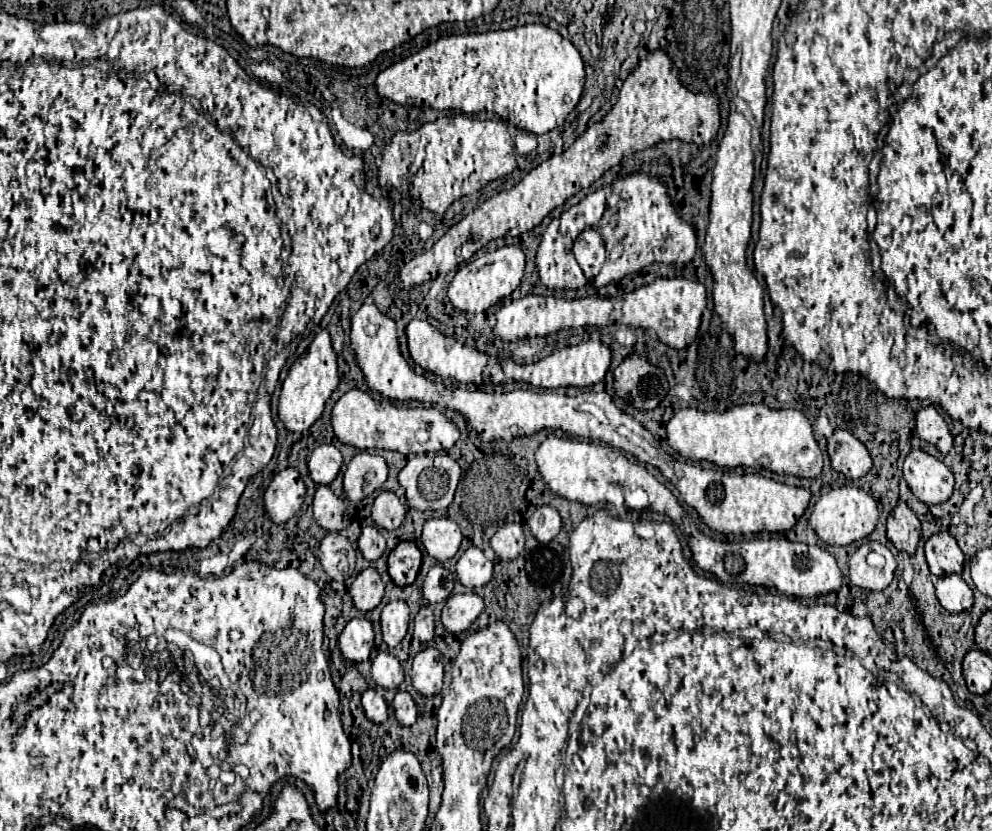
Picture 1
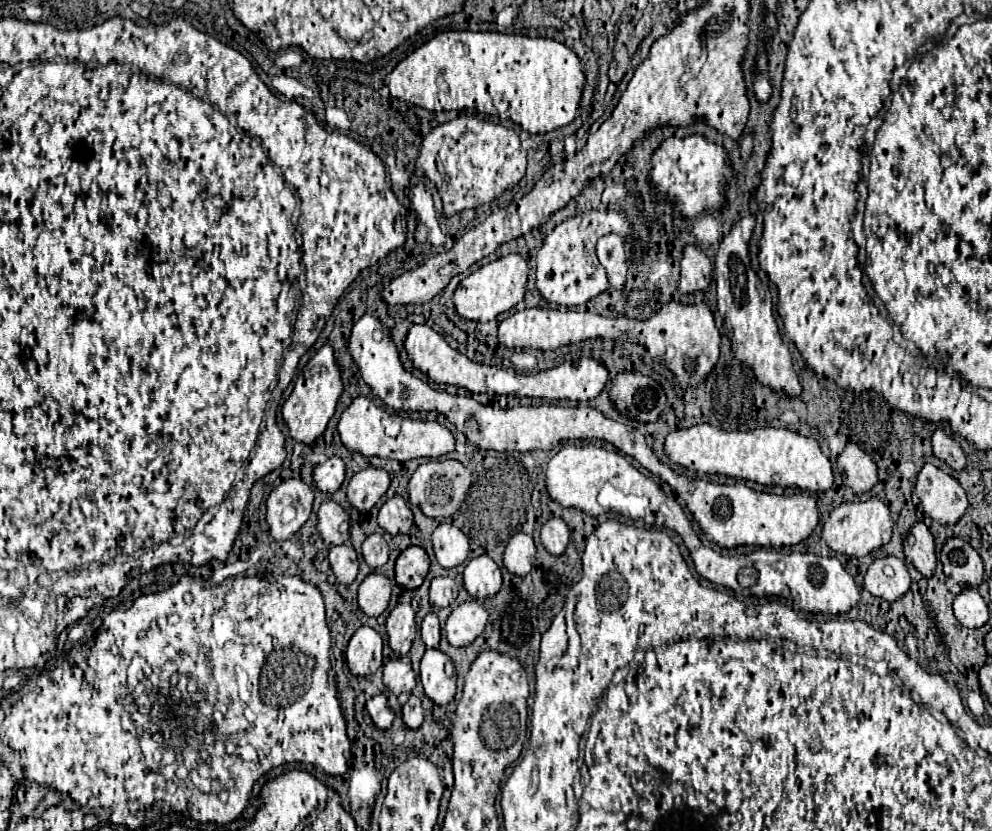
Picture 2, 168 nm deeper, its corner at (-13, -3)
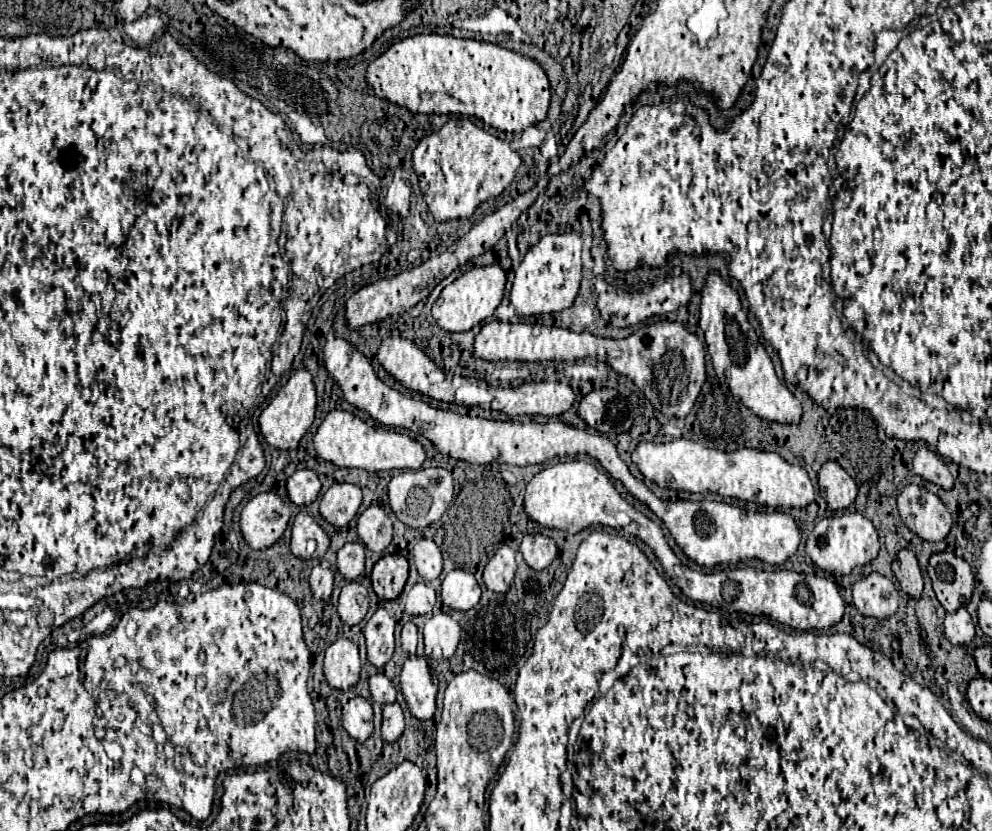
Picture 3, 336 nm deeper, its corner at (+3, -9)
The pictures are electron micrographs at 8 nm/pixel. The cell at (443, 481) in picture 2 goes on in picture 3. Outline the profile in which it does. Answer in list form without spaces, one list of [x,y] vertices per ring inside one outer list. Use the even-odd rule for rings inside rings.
[[[430,467],[430,469],[418,469],[418,471],[402,471],[394,475],[392,481],[388,483],[390,507],[404,525],[414,529],[424,529],[436,523],[442,517],[442,513],[448,509],[454,497],[452,489],[454,489],[454,479],[452,479],[452,473],[446,469]]]

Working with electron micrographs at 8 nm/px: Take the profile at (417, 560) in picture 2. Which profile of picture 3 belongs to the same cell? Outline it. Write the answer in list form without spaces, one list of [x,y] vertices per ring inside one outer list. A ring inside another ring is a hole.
[[[398,553],[384,555],[376,561],[370,579],[378,599],[396,599],[408,579],[408,561]]]

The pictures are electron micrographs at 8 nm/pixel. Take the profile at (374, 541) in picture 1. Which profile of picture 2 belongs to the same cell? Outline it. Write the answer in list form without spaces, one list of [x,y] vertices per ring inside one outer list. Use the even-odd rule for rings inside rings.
[[[372,533],[364,543],[362,543],[362,555],[364,561],[370,567],[382,567],[388,561],[390,555],[390,547],[386,543],[386,539],[380,533]]]

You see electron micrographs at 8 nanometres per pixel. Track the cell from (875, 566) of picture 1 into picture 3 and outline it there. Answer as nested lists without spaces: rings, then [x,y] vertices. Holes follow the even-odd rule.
[[[870,573],[868,577],[854,583],[854,607],[864,617],[888,619],[898,609],[898,591],[890,579],[880,573]]]

